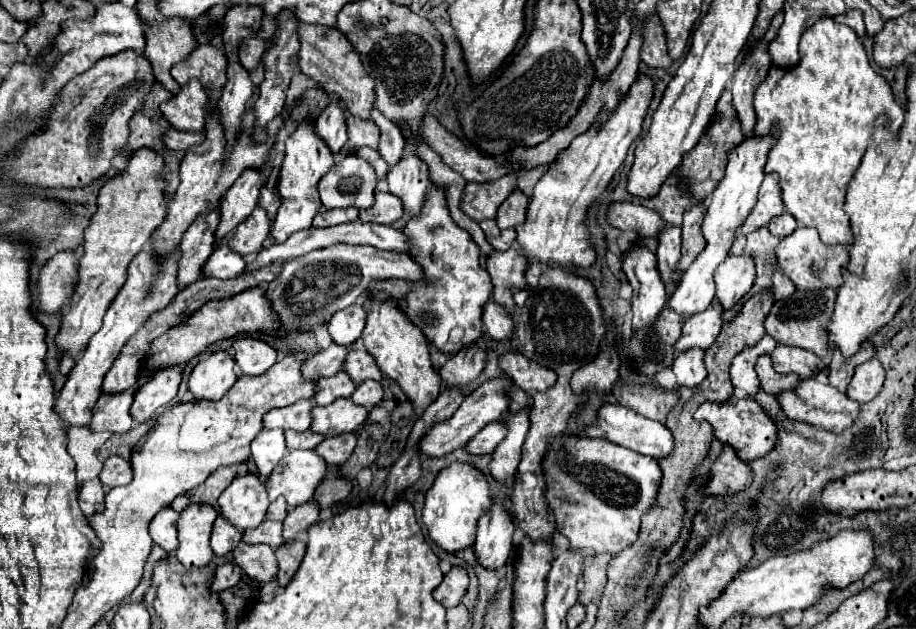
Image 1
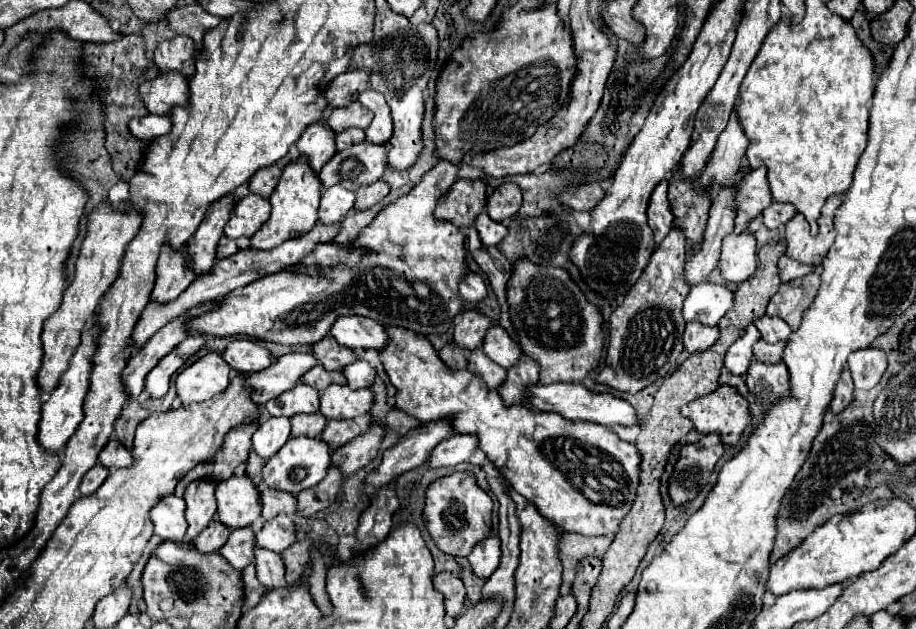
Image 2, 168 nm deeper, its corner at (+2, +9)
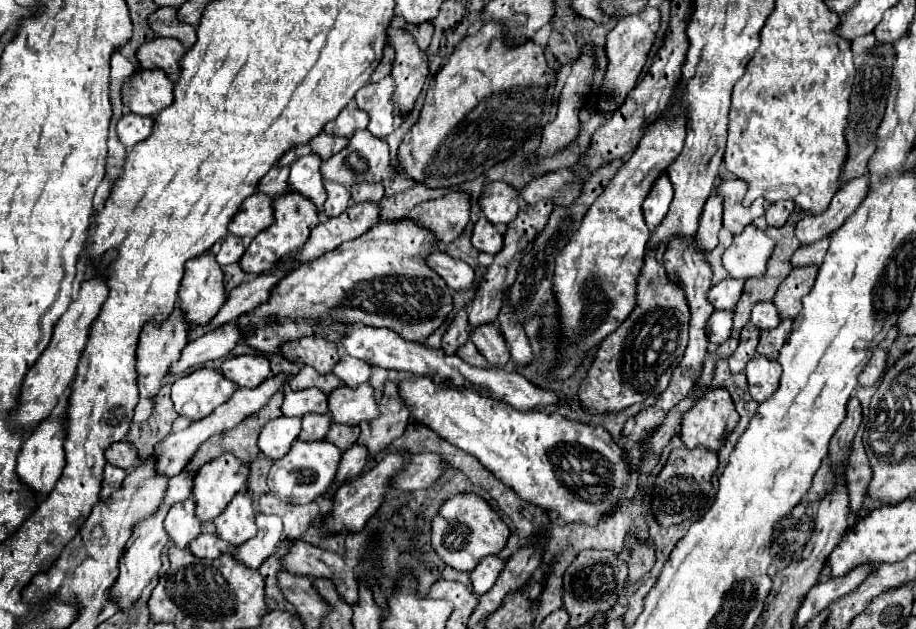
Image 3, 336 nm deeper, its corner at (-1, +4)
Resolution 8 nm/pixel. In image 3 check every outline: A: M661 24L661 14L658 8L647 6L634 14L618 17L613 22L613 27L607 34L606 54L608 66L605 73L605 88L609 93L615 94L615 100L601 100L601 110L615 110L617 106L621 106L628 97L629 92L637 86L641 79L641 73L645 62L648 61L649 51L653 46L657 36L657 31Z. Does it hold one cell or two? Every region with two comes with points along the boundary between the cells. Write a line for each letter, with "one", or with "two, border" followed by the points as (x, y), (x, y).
A: one

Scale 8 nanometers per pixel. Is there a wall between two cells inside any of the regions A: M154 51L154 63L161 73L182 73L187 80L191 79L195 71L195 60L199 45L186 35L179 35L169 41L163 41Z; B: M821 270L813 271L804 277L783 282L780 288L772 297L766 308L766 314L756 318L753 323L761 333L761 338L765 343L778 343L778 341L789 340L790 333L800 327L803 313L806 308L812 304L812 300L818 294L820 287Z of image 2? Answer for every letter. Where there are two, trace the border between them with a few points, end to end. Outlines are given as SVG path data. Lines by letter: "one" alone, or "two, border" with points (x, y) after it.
A: one
B: two, border (766, 314), (779, 316), (792, 330)

